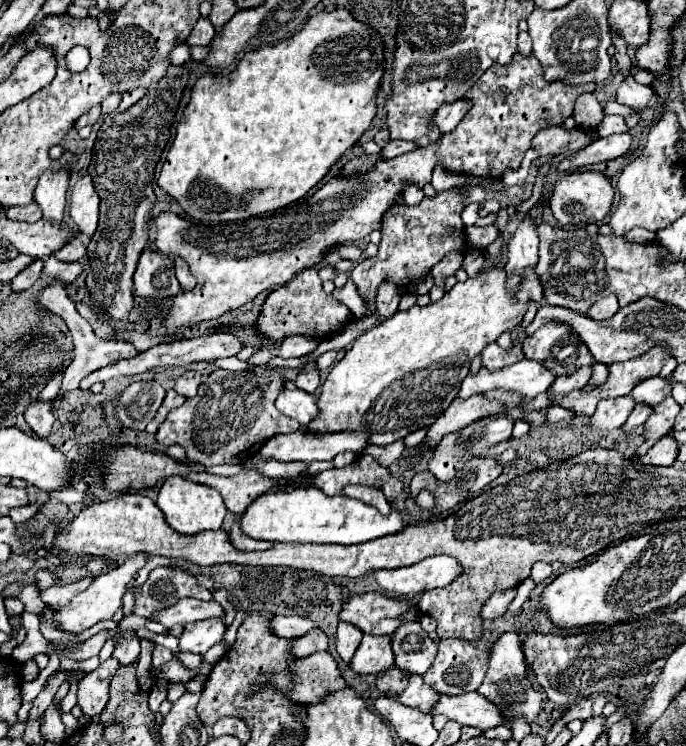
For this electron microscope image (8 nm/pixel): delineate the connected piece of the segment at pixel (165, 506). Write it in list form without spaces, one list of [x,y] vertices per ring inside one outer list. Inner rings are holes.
[[[178,476],[166,478],[164,486],[158,492],[156,504],[162,510],[168,526],[184,536],[198,534],[204,530],[218,530],[222,526],[222,520],[226,514],[226,506],[222,502],[222,496],[218,494],[218,490],[214,490],[210,486],[196,484],[196,482],[188,482],[188,480],[178,478]]]

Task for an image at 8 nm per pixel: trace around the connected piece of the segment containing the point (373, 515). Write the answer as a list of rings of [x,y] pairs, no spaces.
[[[292,488],[266,492],[256,498],[240,518],[242,532],[270,542],[316,542],[316,544],[362,544],[396,534],[408,526],[400,510],[390,502],[390,514],[382,516],[374,506],[348,496],[326,496],[316,488]]]

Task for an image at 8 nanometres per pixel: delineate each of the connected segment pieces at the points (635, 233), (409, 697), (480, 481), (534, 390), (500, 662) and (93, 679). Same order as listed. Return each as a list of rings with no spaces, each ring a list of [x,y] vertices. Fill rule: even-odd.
[[[632,228],[624,238],[628,242],[652,242],[656,238],[656,234],[654,232],[648,232],[644,228]]]
[[[410,674],[408,676],[408,688],[400,696],[396,696],[394,700],[402,702],[404,706],[414,706],[422,712],[432,712],[432,706],[436,704],[436,698],[440,698],[440,694],[436,690],[432,690],[430,686],[424,686],[422,676]]]
[[[494,456],[468,458],[464,470],[460,470],[460,474],[456,474],[456,478],[448,482],[436,480],[430,472],[416,472],[410,482],[410,496],[406,502],[414,502],[414,496],[420,490],[428,490],[436,498],[434,510],[452,510],[472,494],[480,492],[500,474],[502,474],[502,464]]]
[[[520,360],[516,366],[508,366],[496,372],[480,368],[480,372],[468,374],[460,386],[460,398],[470,398],[472,394],[484,394],[494,388],[504,388],[522,394],[524,398],[534,398],[540,392],[546,392],[556,376],[540,362]]]
[[[506,632],[500,636],[500,640],[492,646],[492,654],[490,654],[490,668],[486,672],[484,682],[480,684],[478,692],[492,700],[494,704],[498,704],[498,708],[504,712],[504,716],[508,720],[514,718],[526,718],[528,722],[532,722],[538,712],[542,710],[542,694],[538,690],[532,688],[530,680],[526,678],[526,662],[524,662],[524,652],[518,640],[518,634],[514,632]]]
[[[114,658],[104,660],[94,672],[86,674],[78,686],[78,706],[86,716],[100,716],[110,700],[108,686],[114,678],[118,662]]]

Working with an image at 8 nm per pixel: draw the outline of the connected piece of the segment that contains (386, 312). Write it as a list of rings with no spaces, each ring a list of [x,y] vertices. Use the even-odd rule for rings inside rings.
[[[382,282],[378,294],[376,294],[376,306],[378,306],[378,312],[380,312],[380,318],[386,320],[390,318],[392,314],[398,312],[398,302],[400,302],[402,294],[400,290],[396,290],[396,286],[388,284],[388,282]]]

